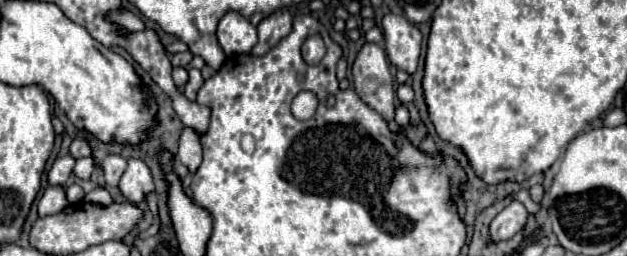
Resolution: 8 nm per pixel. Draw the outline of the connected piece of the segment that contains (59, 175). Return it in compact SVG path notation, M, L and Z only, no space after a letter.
M71 154L57 158L49 172L49 184L65 184L69 174L73 172L73 166L75 166L75 158Z

